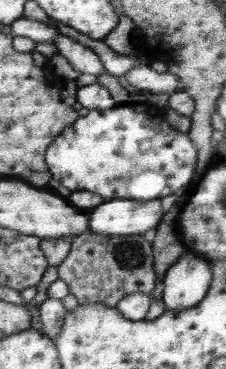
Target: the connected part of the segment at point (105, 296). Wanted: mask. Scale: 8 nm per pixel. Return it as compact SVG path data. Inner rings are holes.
M82 233L71 241L70 250L56 268L57 279L66 282L69 293L77 298L77 304L102 304L112 308L131 292L138 291L151 296L156 286L151 243L142 236L101 236Z

